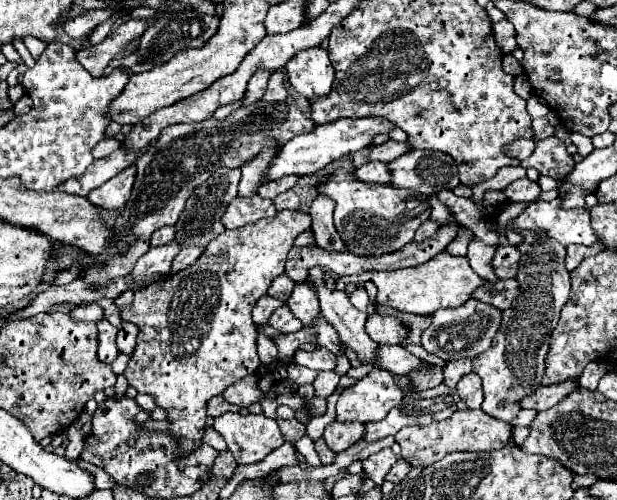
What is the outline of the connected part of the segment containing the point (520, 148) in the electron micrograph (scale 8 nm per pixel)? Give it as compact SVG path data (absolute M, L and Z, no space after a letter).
M518 139L504 148L504 153L514 159L528 159L534 151L534 139Z

